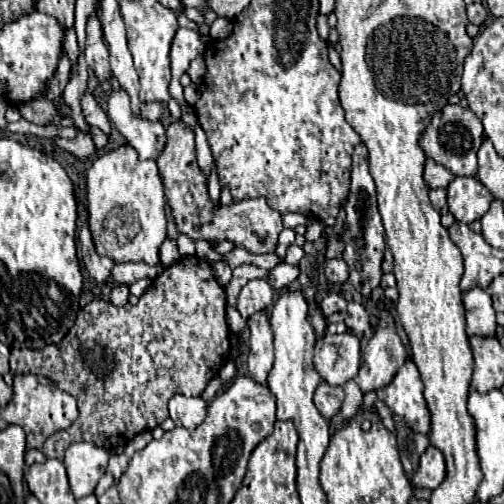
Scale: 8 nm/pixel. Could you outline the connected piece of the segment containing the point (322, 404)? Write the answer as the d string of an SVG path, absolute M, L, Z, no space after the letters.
M325 381L317 387L317 393L313 395L313 403L315 407L319 409L319 413L325 417L325 419L331 419L343 405L343 389L341 387L331 387L327 385Z

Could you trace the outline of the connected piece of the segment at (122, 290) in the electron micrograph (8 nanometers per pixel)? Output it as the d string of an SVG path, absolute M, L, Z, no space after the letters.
M121 285L121 287L115 287L109 295L109 301L115 305L115 307L123 307L127 303L127 297L129 297L129 287L127 285Z

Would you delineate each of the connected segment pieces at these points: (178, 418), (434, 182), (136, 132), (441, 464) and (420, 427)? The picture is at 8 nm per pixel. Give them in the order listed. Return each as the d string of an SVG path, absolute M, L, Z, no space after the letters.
M173 395L169 401L169 415L177 427L195 429L205 419L207 403L201 397L185 397L185 395Z
M433 159L425 161L425 173L423 173L423 177L425 177L425 183L431 189L435 189L435 187L447 187L455 179L455 175L451 171L447 171L443 165L435 163Z
M117 89L109 95L107 115L137 151L139 159L157 159L165 145L165 129L159 121L147 121L137 117L129 105L129 95L125 89Z
M427 447L427 451L419 459L419 467L411 475L411 483L415 489L437 489L445 479L445 461L439 449Z
M411 359L405 361L385 389L377 391L377 397L391 409L393 415L401 417L409 429L423 435L429 433L429 409L423 399L423 383Z

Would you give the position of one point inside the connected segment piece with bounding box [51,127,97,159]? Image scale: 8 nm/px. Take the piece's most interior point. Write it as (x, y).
(82, 146)

